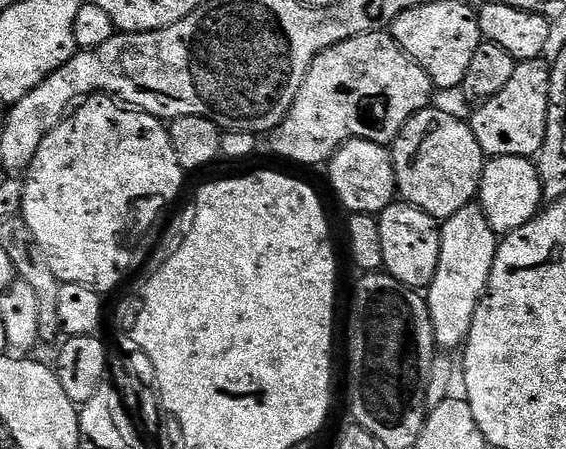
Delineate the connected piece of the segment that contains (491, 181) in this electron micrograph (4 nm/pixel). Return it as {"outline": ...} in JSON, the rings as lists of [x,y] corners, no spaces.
{"outline":[[[496,156],[484,163],[483,177],[479,179],[477,204],[492,232],[506,234],[525,226],[535,219],[543,203],[538,170],[528,157]]]}

